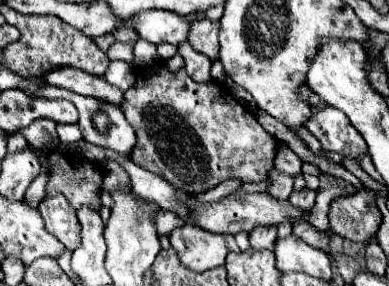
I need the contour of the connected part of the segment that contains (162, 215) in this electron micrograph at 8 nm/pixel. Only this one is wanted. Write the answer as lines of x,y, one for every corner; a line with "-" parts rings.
160,210
160,212
156,214
156,228
158,228
158,234
168,236
174,228
178,228
178,226
182,226
182,224
184,224
184,222
182,222
178,216
174,216
172,212

